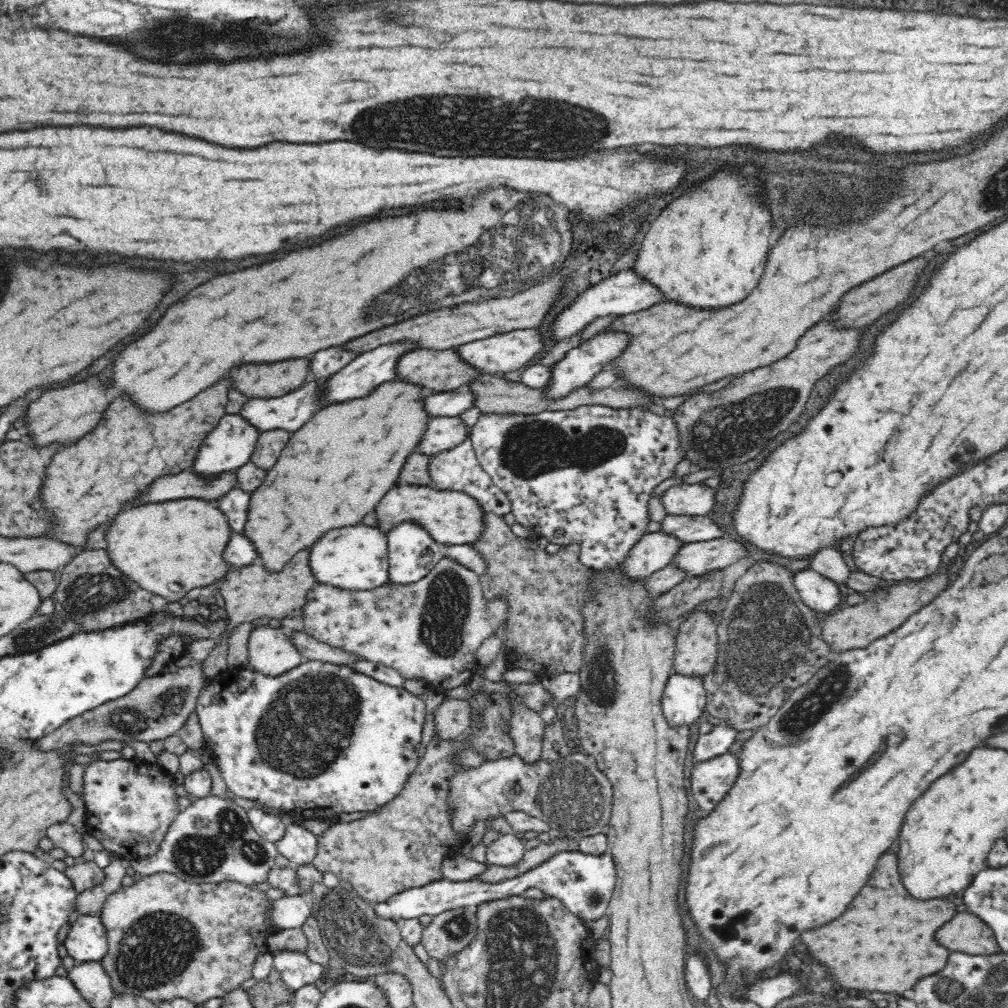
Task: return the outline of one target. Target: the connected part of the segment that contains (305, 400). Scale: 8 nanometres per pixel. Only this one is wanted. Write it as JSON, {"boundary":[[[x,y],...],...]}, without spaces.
{"boundary":[[[309,379],[299,389],[289,392],[284,396],[271,399],[250,399],[241,406],[238,415],[248,422],[248,424],[252,425],[258,431],[258,434],[274,429],[288,431],[289,433],[296,432],[322,406],[322,403],[320,403],[320,388],[322,388],[322,383]]]}

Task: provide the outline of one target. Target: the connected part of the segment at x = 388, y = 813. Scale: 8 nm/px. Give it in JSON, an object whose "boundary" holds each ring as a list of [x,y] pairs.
{"boundary":[[[433,737],[426,748],[426,754],[419,759],[415,771],[408,777],[402,792],[394,800],[387,802],[376,814],[360,820],[349,823],[333,821],[326,830],[316,836],[317,854],[312,862],[314,867],[322,874],[332,872],[339,880],[350,882],[353,890],[369,903],[382,902],[405,890],[426,886],[444,878],[441,862],[459,852],[465,841],[454,835],[450,811],[446,804],[449,780],[462,769],[452,765],[452,752],[465,749],[462,745],[463,739],[465,737],[452,741],[436,741],[436,737]]]}

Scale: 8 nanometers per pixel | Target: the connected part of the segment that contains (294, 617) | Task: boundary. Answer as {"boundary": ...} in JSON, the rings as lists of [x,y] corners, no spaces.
{"boundary":[[[298,552],[291,561],[277,573],[270,573],[264,569],[260,562],[254,562],[251,565],[238,568],[228,572],[228,576],[220,582],[216,582],[216,587],[220,588],[220,594],[224,600],[226,610],[225,632],[222,632],[217,638],[218,644],[211,652],[211,656],[202,662],[205,666],[205,676],[219,675],[229,666],[227,664],[228,646],[230,646],[231,632],[236,630],[240,624],[264,623],[269,619],[278,619],[283,627],[303,630],[303,612],[304,606],[308,604],[308,594],[314,590],[318,584],[310,571],[308,556],[310,552]]]}

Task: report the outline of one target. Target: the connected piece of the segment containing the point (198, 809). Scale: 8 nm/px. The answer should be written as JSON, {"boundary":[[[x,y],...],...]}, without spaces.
{"boundary":[[[214,796],[196,799],[188,808],[182,808],[180,814],[172,821],[159,850],[154,858],[132,860],[129,866],[140,874],[141,878],[167,872],[179,876],[182,880],[198,884],[234,882],[250,887],[266,881],[268,873],[276,866],[279,854],[275,842],[266,840],[255,831],[244,808],[234,804],[233,801]]]}

